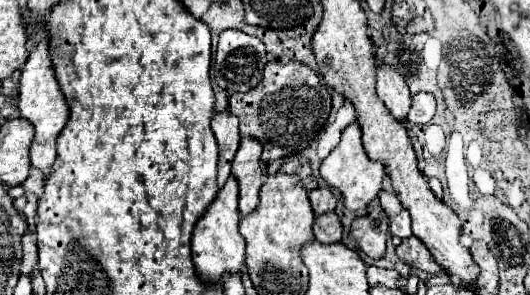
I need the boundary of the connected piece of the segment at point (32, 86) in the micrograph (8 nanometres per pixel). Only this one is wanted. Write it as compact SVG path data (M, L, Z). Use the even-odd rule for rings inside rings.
M46 38L30 52L22 76L20 76L20 90L18 90L18 110L20 118L26 118L32 122L36 134L32 140L30 148L30 162L36 170L44 174L44 180L48 180L52 166L56 162L56 138L64 124L68 122L68 108L62 98L62 92L58 90L58 82L54 78L54 70L50 66L50 56L48 56L48 42Z

